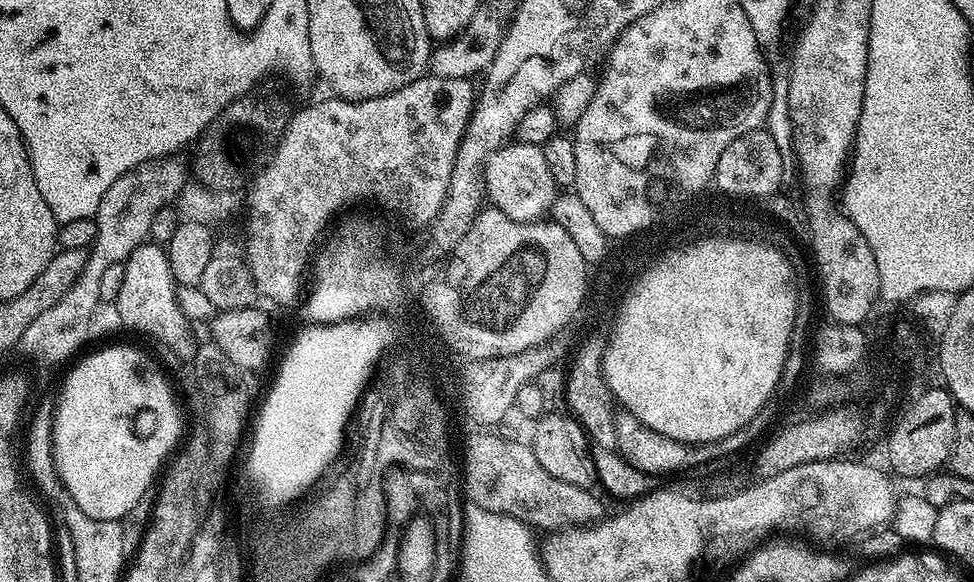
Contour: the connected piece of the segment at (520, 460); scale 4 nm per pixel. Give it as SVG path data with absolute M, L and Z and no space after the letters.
M475 430L465 442L462 457L462 492L471 503L482 506L482 510L490 510L494 514L506 514L515 520L523 520L529 526L541 524L544 530L556 530L571 522L576 526L584 526L605 515L595 491L578 486L570 486L570 482L562 482L562 478L554 478L554 474L542 467L542 462L534 454L531 443L520 440L508 440L507 435L497 434L492 430Z

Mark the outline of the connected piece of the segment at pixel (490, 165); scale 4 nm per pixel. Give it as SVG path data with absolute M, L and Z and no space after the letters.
M509 142L496 152L491 153L486 161L486 196L491 207L518 222L527 220L536 222L549 215L558 195L556 179L546 166L543 147L539 144L521 144Z

